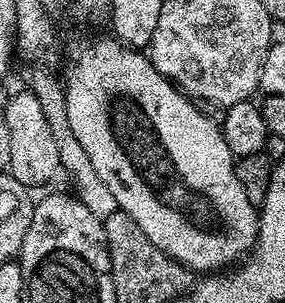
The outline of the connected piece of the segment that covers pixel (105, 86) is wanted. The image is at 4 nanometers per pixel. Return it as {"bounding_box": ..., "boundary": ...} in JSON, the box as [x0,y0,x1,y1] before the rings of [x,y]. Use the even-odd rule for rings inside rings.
{"bounding_box":[64,35,258,275],"boundary":[[[110,35],[94,42],[78,41],[70,49],[70,66],[66,69],[66,77],[64,76],[64,88],[72,132],[76,135],[77,141],[84,146],[88,159],[92,159],[92,167],[96,167],[96,175],[100,175],[100,179],[104,179],[104,187],[112,191],[119,210],[134,220],[136,227],[140,227],[140,231],[148,235],[153,245],[160,247],[160,251],[164,251],[185,269],[198,275],[209,275],[227,267],[237,266],[244,255],[253,250],[258,242],[258,209],[250,202],[248,195],[244,195],[244,187],[240,187],[240,179],[236,179],[234,170],[236,158],[232,151],[228,151],[228,143],[224,143],[221,124],[213,121],[208,115],[201,114],[187,94],[167,77],[160,75],[160,71],[156,71],[156,67],[145,52],[129,48]]]}

